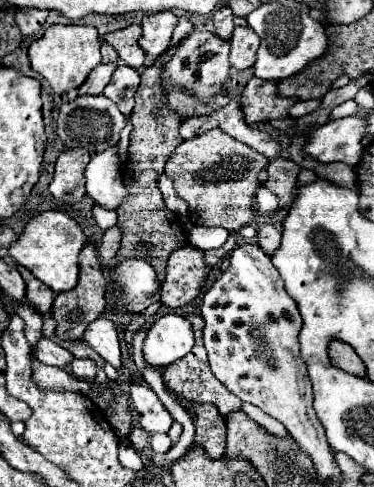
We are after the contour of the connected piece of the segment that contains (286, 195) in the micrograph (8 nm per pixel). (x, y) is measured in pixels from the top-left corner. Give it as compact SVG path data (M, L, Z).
M283 157L273 159L267 167L265 185L269 185L269 189L273 189L273 193L277 193L277 197L281 201L281 209L285 205L289 205L293 195L295 195L299 171L301 171L301 167L295 161L283 159Z

